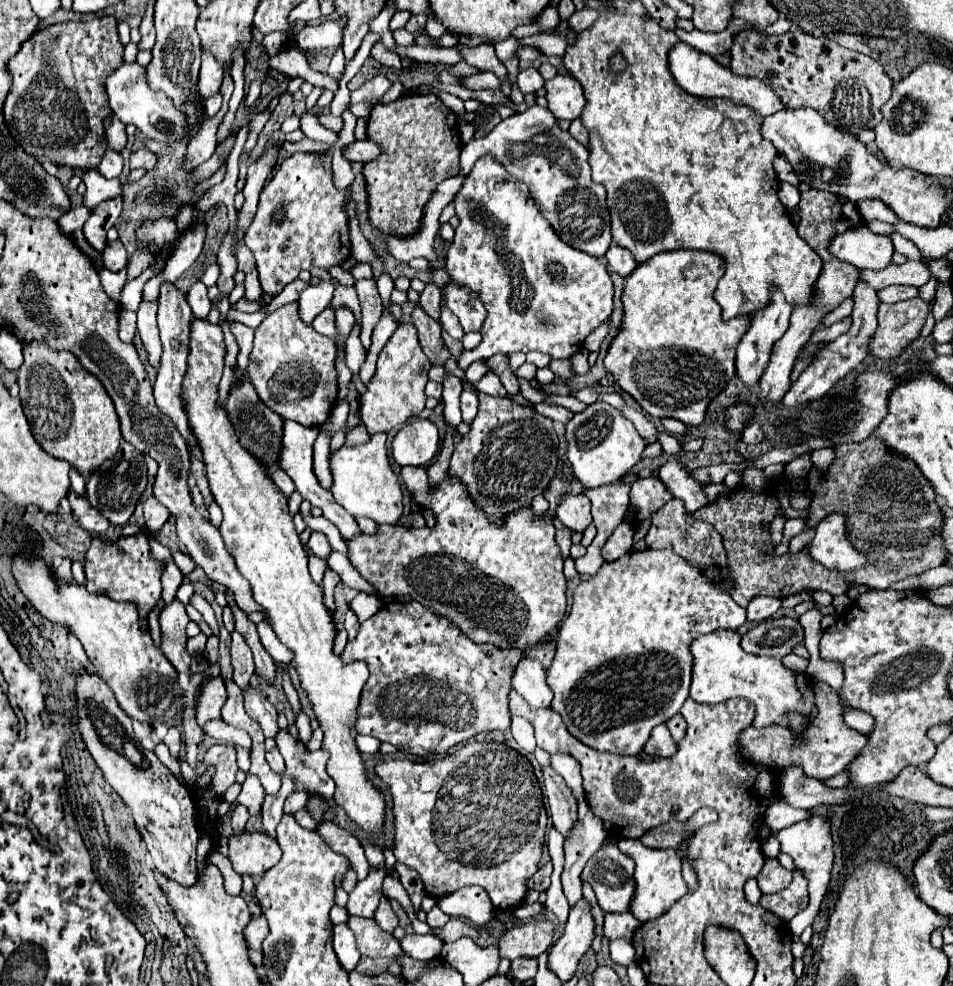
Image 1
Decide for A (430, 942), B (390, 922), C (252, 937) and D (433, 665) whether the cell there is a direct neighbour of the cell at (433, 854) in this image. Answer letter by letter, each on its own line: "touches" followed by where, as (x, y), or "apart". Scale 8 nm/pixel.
A: apart
B: apart
C: apart
D: touches (449, 750)

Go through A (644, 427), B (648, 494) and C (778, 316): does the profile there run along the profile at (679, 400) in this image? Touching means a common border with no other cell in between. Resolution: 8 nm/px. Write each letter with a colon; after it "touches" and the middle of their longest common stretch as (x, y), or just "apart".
A: touches (644, 411)
B: apart
C: touches (738, 345)

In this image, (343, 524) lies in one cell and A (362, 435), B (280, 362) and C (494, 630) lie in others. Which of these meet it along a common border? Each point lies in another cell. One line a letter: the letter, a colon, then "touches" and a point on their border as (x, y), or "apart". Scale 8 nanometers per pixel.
A: apart
B: touches (301, 423)
C: touches (354, 536)

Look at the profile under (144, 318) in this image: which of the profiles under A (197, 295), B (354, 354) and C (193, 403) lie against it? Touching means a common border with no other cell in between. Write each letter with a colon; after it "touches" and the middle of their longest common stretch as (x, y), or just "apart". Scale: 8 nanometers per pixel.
A: apart
B: apart
C: apart

